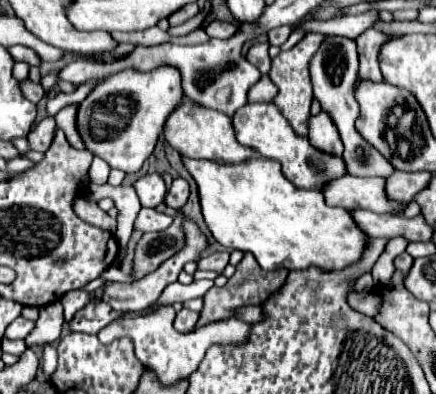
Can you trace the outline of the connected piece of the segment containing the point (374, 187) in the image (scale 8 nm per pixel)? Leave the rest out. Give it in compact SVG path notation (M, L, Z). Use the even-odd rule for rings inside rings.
M344 175L342 179L330 181L322 189L326 203L342 207L348 211L366 209L374 213L404 213L406 203L390 201L386 197L386 179L384 177L354 177Z

